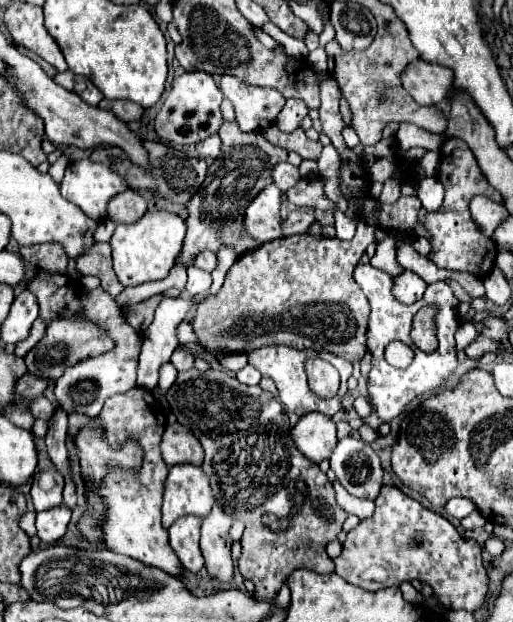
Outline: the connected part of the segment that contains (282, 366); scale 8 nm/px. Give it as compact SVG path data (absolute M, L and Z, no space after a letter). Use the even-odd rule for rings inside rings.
M271 345L271 347L261 347L249 353L249 365L253 365L263 377L269 377L275 381L277 389L279 389L279 401L285 405L287 411L303 417L307 413L323 413L327 417L333 417L341 411L341 401L347 395L347 379L353 373L353 363L345 361L343 357L331 355L331 353L317 353L317 351L295 351L289 347L279 347L279 345ZM311 357L325 357L325 361L329 361L341 375L341 393L337 393L337 397L333 399L321 399L317 395L313 395L313 391L307 385L307 375L305 375L305 361Z

